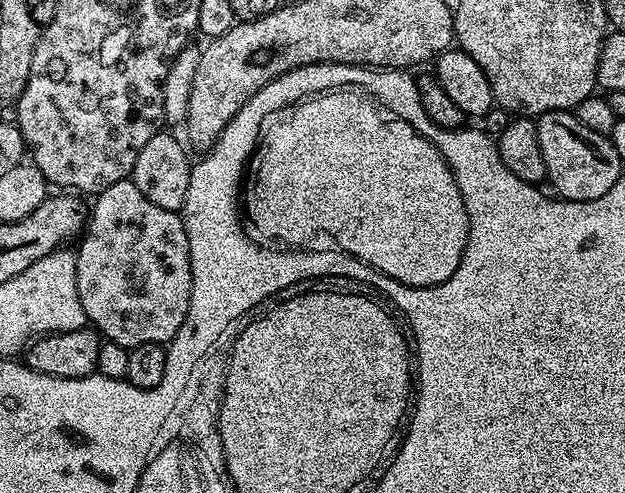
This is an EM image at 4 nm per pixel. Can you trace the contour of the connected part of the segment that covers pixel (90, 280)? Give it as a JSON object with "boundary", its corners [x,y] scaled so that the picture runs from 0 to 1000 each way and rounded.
{"boundary":[[[208,363],[189,367],[174,379],[157,385],[152,418],[142,424],[142,446],[123,489],[120,505],[120,531],[123,533],[123,598],[130,606],[133,641],[170,690],[187,696],[203,710],[219,704],[226,696],[251,696],[261,700],[272,694],[283,680],[290,655],[296,655],[296,639],[302,631],[302,606],[306,604],[306,527],[302,525],[302,485],[296,477],[293,442],[278,424],[251,420],[251,412],[238,412],[226,387],[219,387],[216,373]]]}

